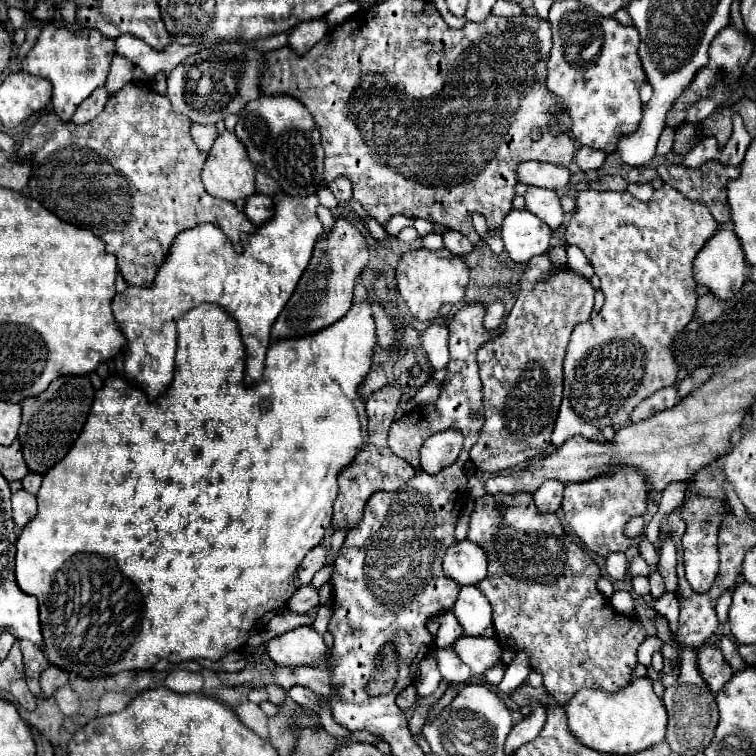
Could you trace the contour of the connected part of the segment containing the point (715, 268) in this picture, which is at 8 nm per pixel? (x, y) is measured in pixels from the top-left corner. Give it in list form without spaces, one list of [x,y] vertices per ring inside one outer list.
[[[721,227],[719,235],[705,243],[703,251],[695,259],[693,277],[697,285],[709,289],[709,293],[713,293],[721,301],[727,301],[739,293],[743,283],[747,281],[747,263],[743,259],[743,251],[739,251],[739,239],[735,239],[735,233],[729,227]]]

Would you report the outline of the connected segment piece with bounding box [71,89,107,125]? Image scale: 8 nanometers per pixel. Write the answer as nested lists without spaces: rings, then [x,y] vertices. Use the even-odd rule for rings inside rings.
[[[105,89],[95,91],[95,95],[87,97],[87,99],[77,107],[77,111],[73,113],[71,121],[77,123],[77,125],[83,125],[83,123],[95,119],[95,117],[103,111],[105,103],[107,103],[107,93],[105,93]]]

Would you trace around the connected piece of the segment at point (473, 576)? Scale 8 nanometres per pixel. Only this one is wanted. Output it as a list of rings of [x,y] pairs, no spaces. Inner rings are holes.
[[[459,541],[447,549],[443,557],[443,571],[459,585],[477,585],[487,577],[487,555],[479,545]]]

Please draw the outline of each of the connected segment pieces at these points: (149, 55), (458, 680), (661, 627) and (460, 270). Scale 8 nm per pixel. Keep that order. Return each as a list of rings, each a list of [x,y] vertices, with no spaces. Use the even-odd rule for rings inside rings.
[[[121,35],[117,37],[115,43],[117,43],[117,53],[129,59],[135,67],[143,69],[147,77],[153,77],[157,73],[169,73],[187,55],[193,55],[197,51],[211,47],[211,45],[179,45],[175,41],[165,49],[165,53],[159,53],[133,35]]]
[[[453,645],[449,647],[437,647],[435,651],[435,661],[439,667],[439,673],[443,673],[445,681],[449,685],[465,685],[473,681],[471,669],[459,659],[459,655],[453,651]]]
[[[655,615],[655,629],[657,629],[657,637],[661,637],[663,643],[671,643],[671,631],[663,615]]]
[[[413,249],[403,253],[397,265],[399,297],[407,303],[409,313],[417,321],[433,321],[439,317],[439,309],[443,303],[463,301],[467,281],[469,281],[469,269],[465,261],[457,255],[451,255],[447,249],[439,249],[439,251]]]

